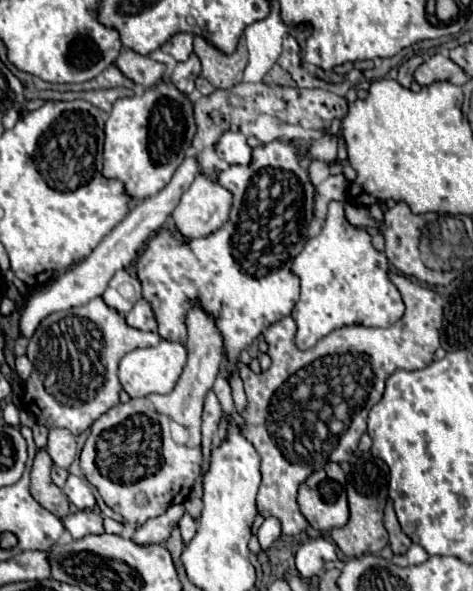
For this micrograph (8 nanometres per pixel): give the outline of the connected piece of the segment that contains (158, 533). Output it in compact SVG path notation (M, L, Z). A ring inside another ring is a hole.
M173 505L167 509L167 513L147 521L145 525L141 525L135 535L133 535L133 541L137 545L157 545L157 543L163 543L167 541L167 537L171 535L173 527L179 523L179 519L183 517L185 513L185 507L183 505Z

